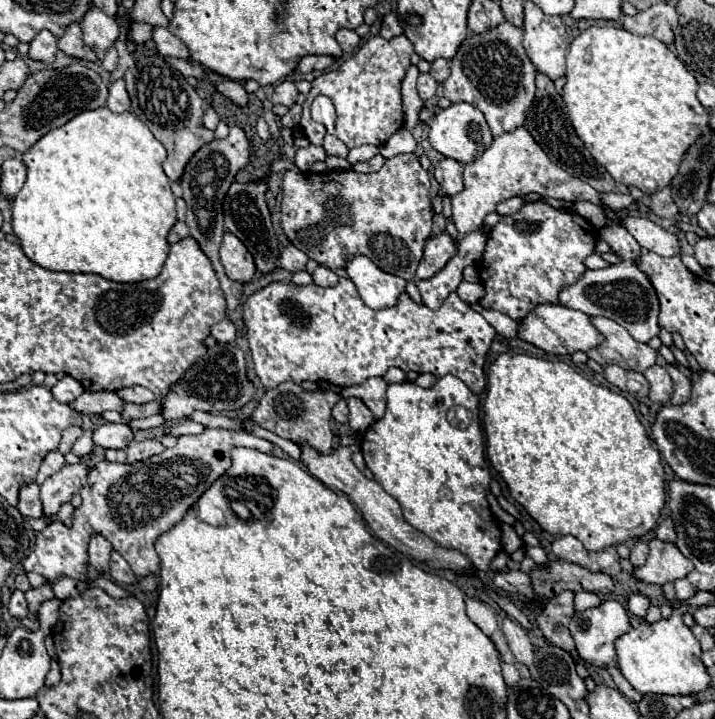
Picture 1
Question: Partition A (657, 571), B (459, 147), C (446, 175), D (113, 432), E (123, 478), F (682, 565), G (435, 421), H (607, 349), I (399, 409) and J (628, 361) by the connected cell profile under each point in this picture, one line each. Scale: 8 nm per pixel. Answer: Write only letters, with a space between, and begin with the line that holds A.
A F
B
C
D
E
G I
H J

